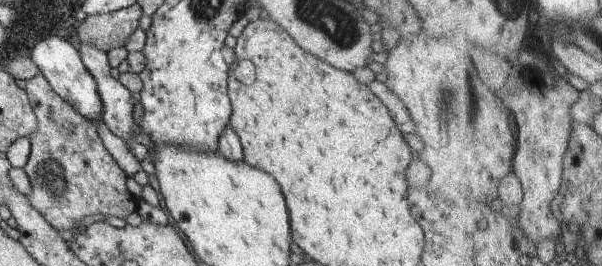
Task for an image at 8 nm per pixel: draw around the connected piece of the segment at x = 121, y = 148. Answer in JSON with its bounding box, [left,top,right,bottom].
[97,117,142,178]

